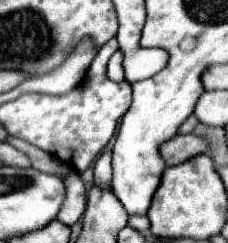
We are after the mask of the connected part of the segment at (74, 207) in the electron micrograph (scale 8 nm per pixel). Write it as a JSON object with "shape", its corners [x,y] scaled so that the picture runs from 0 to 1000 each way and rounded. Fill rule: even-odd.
{"shape":[[[307,700],[281,724],[281,757],[289,757],[289,823],[281,823],[281,848],[246,897],[272,922],[316,930],[325,914],[351,905],[351,889],[377,864],[377,774],[360,757],[342,700]]]}

